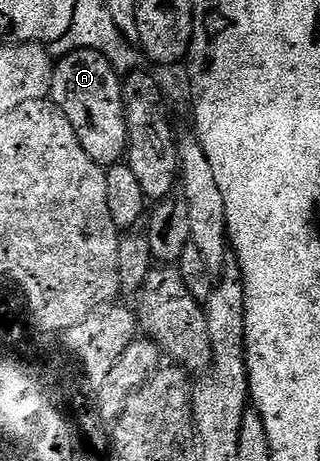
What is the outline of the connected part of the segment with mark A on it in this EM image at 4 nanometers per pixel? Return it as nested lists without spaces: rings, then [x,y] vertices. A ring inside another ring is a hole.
[[[74,49],[67,57],[57,58],[48,78],[48,97],[55,109],[62,113],[76,131],[76,139],[97,165],[109,167],[119,164],[126,155],[126,108],[122,102],[122,81],[113,69],[91,49]]]

